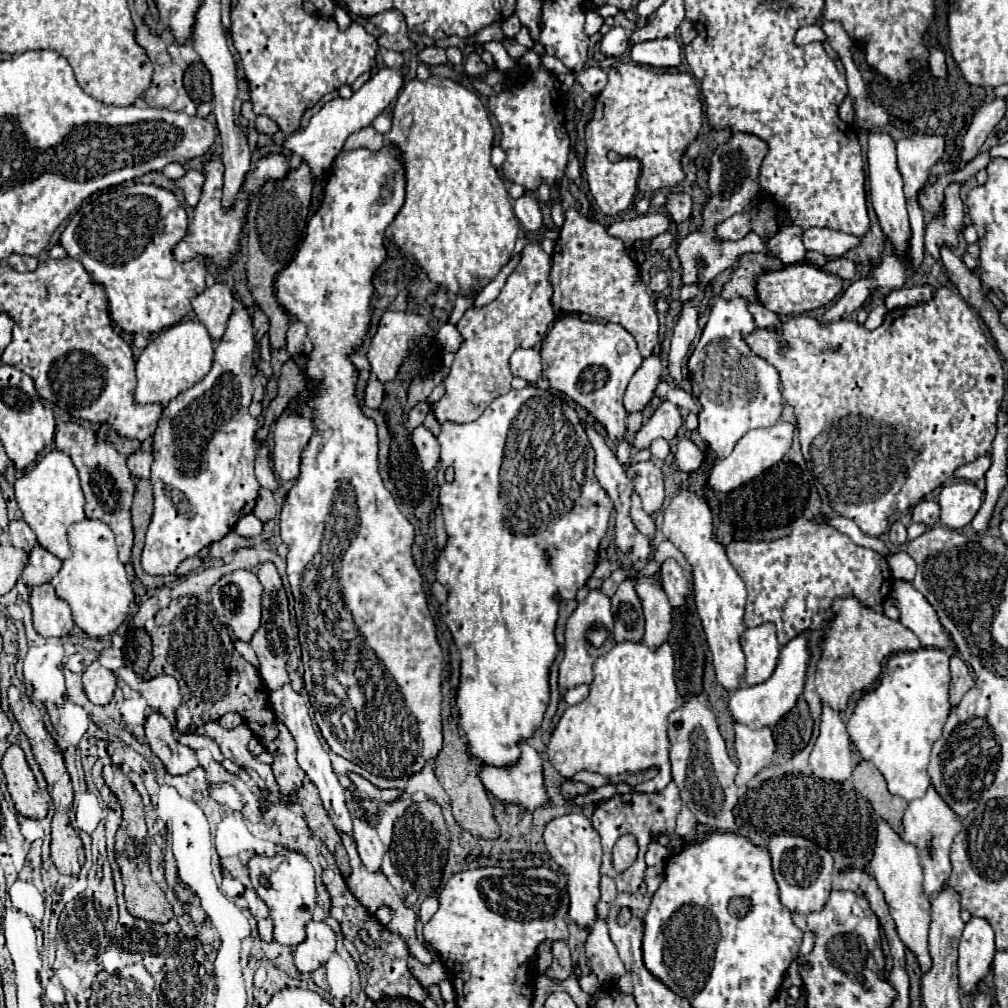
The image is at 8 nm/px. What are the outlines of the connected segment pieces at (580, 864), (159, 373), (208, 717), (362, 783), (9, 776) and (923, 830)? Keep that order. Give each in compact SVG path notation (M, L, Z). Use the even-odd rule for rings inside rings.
M565 814L545 826L545 846L567 876L567 890L571 900L569 918L577 926L591 926L597 916L595 902L599 900L599 866L603 854L599 832L591 826L591 820L585 814Z
M179 322L167 330L163 330L155 340L147 344L143 354L137 358L137 390L135 400L139 404L161 404L167 406L181 392L189 390L197 382L205 378L213 364L213 346L207 328L201 322Z
M183 596L171 600L169 606L161 608L155 616L155 628L151 630L153 660L149 664L149 676L173 676L179 682L183 700L175 712L175 728L187 734L191 726L203 726L217 722L227 712L237 712L253 726L253 734L263 740L275 762L271 764L279 790L293 794L303 786L305 772L295 762L295 742L289 730L269 708L267 690L259 678L259 672L243 660L235 650L229 628L215 616L211 604L201 602L195 596Z
M349 774L351 782L355 784L355 790L357 794L363 796L363 800L359 800L359 806L365 810L365 812L371 812L371 814L377 814L381 806L385 804L391 804L401 792L399 790L379 790L375 788L371 782L367 782L365 778L357 776L357 774Z
M9 746L3 756L1 766L5 772L7 790L15 802L17 812L27 818L45 818L47 802L41 796L41 790L25 760L23 750L19 746Z
M929 786L927 794L923 798L911 800L905 816L903 816L903 840L913 844L919 850L919 862L923 866L925 872L925 880L923 880L923 892L927 896L937 894L941 888L945 888L947 878L951 876L951 860L949 860L949 848L953 838L959 834L961 830L961 818L943 802L943 798L939 798L937 790L933 786Z

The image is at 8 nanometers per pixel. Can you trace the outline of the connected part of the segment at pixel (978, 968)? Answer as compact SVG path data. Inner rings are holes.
M973 916L959 940L959 984L971 994L977 982L989 972L995 956L993 930L985 918Z

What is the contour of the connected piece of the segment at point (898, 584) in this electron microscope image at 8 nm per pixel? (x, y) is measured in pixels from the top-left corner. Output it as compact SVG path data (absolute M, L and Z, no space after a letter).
M895 580L893 594L899 602L899 622L919 638L923 648L949 648L945 628L941 626L937 612L921 592L917 592L907 580Z

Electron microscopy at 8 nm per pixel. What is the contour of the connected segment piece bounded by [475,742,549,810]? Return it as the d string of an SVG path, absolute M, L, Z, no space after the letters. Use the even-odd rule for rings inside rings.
M521 742L519 744L521 748L521 756L517 760L517 764L511 764L511 766L483 766L481 762L475 762L479 766L479 778L483 782L483 786L499 800L503 802L513 802L513 804L519 804L519 806L525 806L529 810L537 808L537 806L543 806L549 802L547 798L547 790L545 790L545 784L543 784L543 760L541 756L527 744L527 742Z

